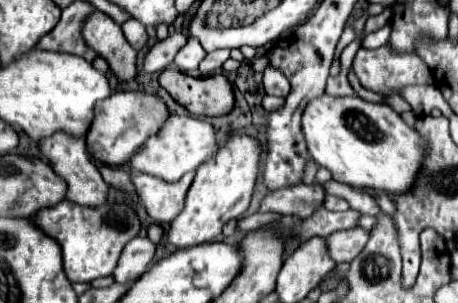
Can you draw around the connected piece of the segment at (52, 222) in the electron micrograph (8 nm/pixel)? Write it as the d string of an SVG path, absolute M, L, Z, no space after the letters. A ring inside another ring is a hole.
M63 200L53 208L41 210L35 216L35 224L43 234L59 242L63 252L63 270L69 282L91 282L101 276L111 276L123 246L141 230L135 208L127 202L125 206L119 202L107 202L99 208L87 208Z

